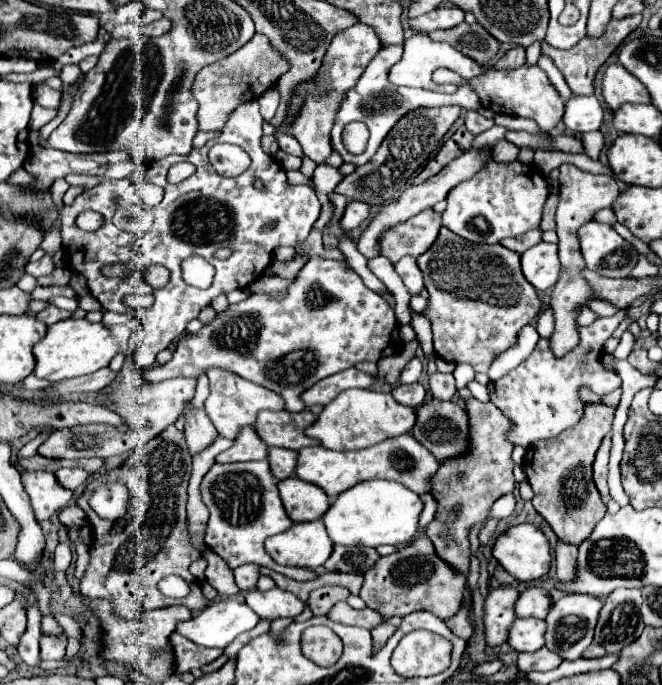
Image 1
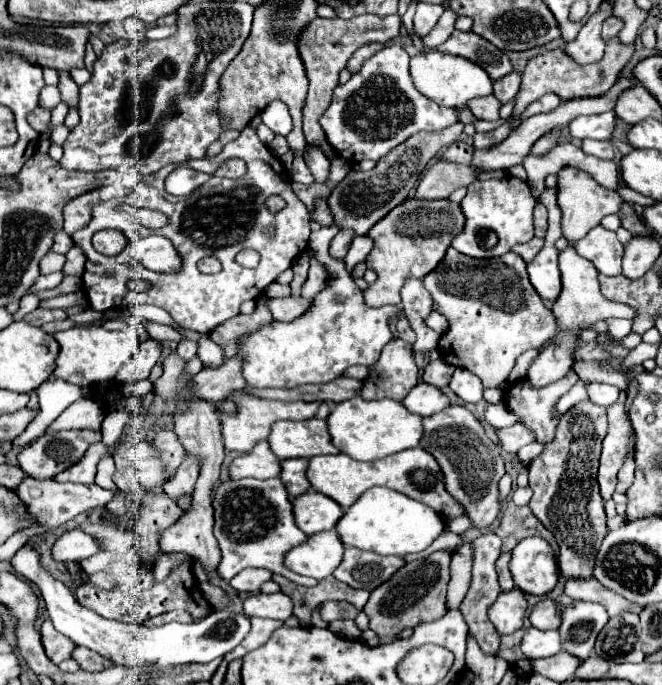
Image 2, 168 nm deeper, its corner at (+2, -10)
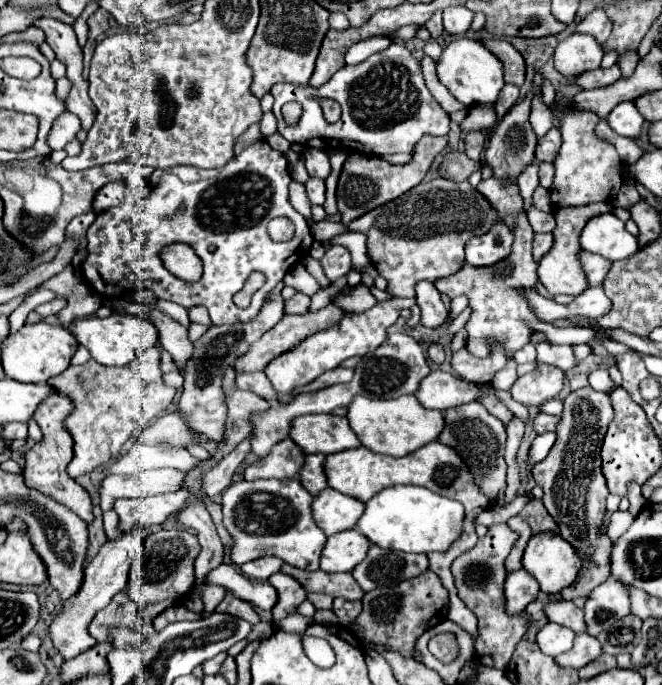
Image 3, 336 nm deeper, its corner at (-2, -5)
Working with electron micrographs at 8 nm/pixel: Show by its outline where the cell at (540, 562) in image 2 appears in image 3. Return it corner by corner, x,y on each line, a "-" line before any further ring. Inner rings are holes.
553,532
533,534
521,562
547,594
557,594
573,584
581,568
575,548

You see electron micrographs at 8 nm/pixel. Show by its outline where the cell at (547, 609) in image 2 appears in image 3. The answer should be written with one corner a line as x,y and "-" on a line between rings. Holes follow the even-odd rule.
549,600
545,604
545,616
549,622
567,626
573,632
583,632
585,628
581,608
577,608
573,602
567,602
567,600

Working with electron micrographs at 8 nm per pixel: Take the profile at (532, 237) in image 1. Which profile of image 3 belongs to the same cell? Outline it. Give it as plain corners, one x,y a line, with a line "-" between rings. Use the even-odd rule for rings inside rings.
535,234
535,238
533,238
533,258
535,258
535,262
539,262
543,258
543,254
549,252
551,246
553,246
553,234

